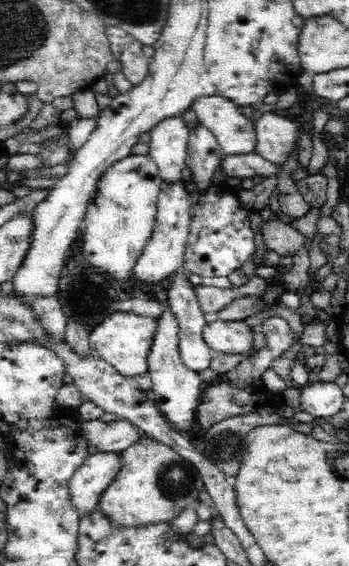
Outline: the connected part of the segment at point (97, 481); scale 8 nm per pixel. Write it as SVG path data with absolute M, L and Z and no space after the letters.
M99 450L97 454L89 454L69 483L76 511L83 515L98 510L99 499L118 477L120 468L120 453L116 451Z

